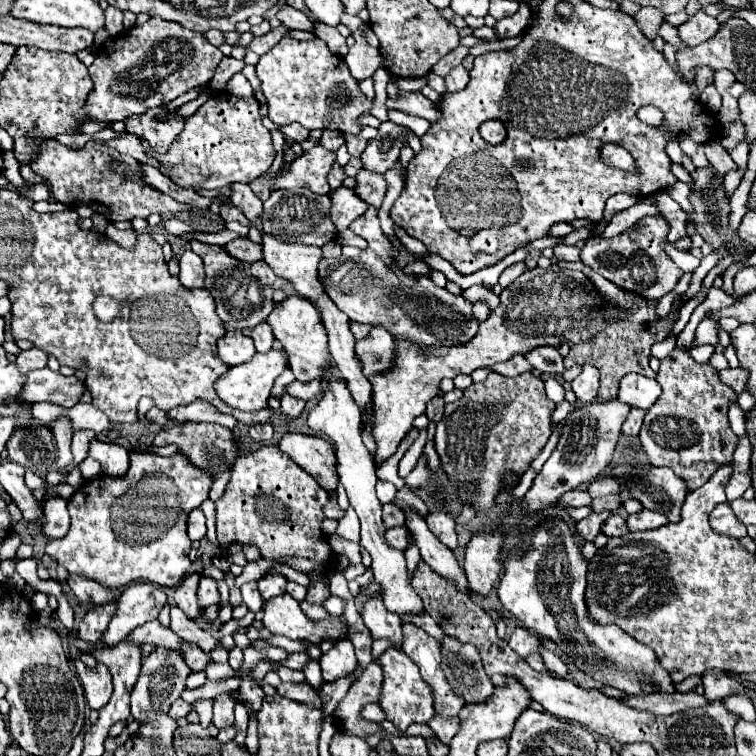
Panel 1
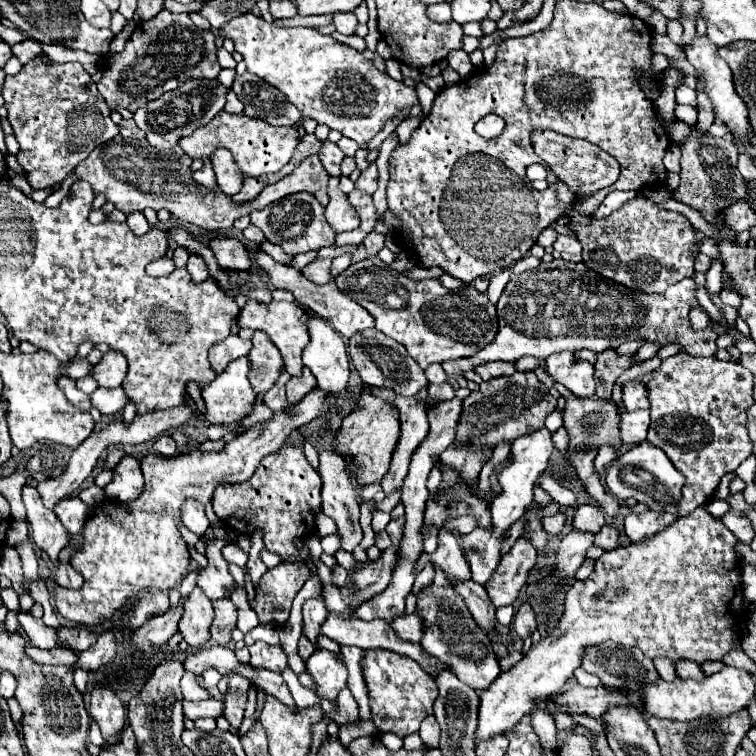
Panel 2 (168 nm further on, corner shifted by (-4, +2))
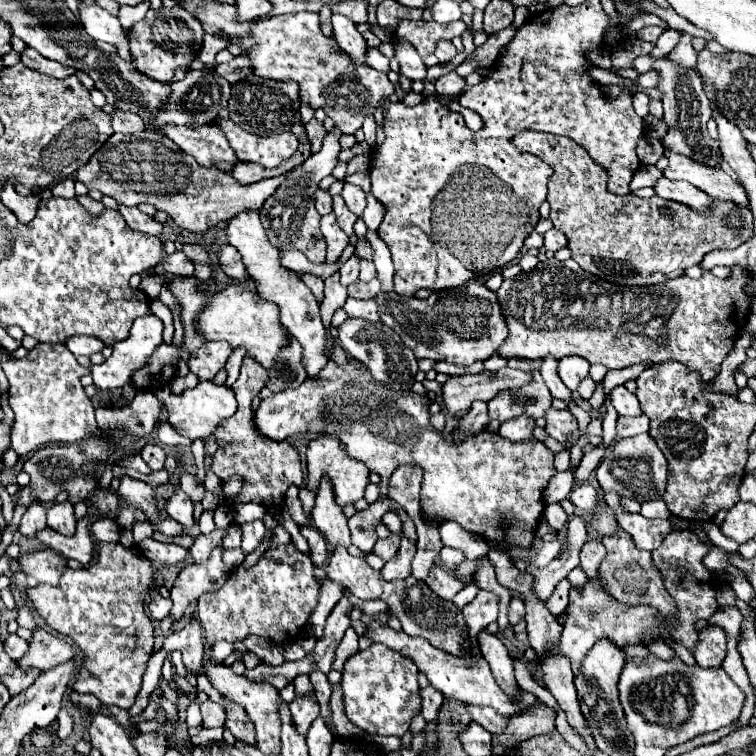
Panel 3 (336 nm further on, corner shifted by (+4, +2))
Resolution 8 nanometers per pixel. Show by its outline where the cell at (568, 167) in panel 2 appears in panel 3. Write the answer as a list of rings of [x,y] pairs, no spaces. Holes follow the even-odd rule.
[[[525,130],[513,138],[513,144],[519,150],[531,152],[541,160],[547,160],[555,174],[549,178],[549,194],[547,202],[551,204],[551,220],[555,228],[559,228],[567,236],[567,248],[571,250],[571,258],[587,272],[611,280],[621,286],[653,286],[661,284],[669,278],[683,276],[685,268],[695,266],[703,260],[703,256],[711,250],[733,250],[747,242],[753,236],[753,214],[747,206],[737,206],[735,202],[715,200],[715,212],[711,216],[699,216],[685,204],[673,200],[661,200],[659,196],[637,198],[637,196],[617,196],[607,190],[607,172],[597,166],[589,154],[575,144],[571,138],[531,132]]]

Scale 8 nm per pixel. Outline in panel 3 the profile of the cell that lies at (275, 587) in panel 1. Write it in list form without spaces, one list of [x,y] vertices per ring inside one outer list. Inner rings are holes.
[[[287,544],[269,548],[255,566],[233,570],[217,592],[199,598],[197,618],[203,624],[209,646],[215,642],[243,642],[247,636],[261,636],[275,644],[295,642],[305,632],[307,620],[317,606],[319,586],[313,576],[313,562],[307,554],[287,554]]]

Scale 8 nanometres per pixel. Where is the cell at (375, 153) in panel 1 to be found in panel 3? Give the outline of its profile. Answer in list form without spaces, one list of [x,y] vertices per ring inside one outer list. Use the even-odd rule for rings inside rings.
[[[345,182],[345,188],[343,188],[341,196],[343,196],[347,208],[349,208],[355,216],[361,216],[361,214],[363,214],[367,202],[365,202],[365,192],[363,192],[359,186],[353,186],[353,184]]]

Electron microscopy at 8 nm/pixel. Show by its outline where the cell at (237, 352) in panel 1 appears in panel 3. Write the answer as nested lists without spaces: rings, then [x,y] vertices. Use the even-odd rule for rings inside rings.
[[[205,342],[199,352],[191,352],[187,366],[199,380],[213,380],[231,356],[227,342]]]

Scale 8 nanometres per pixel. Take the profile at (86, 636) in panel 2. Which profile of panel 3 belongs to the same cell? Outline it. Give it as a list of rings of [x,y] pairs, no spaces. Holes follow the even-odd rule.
[[[35,630],[27,642],[29,650],[25,652],[23,660],[17,662],[17,666],[23,670],[35,668],[39,672],[45,672],[73,658],[73,646],[45,630]]]

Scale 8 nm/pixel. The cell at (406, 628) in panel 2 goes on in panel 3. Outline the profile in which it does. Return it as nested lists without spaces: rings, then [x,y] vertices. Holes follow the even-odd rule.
[[[349,594],[349,600],[352,606],[361,608],[364,615],[372,616],[388,610],[385,602],[381,600],[362,601],[352,594]]]

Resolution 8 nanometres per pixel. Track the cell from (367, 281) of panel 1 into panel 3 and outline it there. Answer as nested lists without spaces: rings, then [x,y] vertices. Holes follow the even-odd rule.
[[[469,280],[459,288],[433,292],[427,300],[403,298],[399,294],[383,292],[375,300],[379,302],[383,324],[393,328],[417,358],[473,364],[475,360],[491,358],[509,336],[507,322],[503,320],[503,312],[499,308],[497,292],[491,292],[479,280]]]

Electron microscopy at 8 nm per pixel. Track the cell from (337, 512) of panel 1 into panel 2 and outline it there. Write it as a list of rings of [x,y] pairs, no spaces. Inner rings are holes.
[[[317,450],[319,452],[319,476],[323,480],[323,490],[321,490],[321,512],[329,518],[335,520],[337,528],[339,528],[339,536],[341,536],[341,548],[347,552],[353,552],[353,548],[361,542],[363,532],[359,526],[359,504],[355,500],[351,482],[349,482],[349,474],[347,474],[347,466],[343,462],[343,458],[333,452],[333,450]]]

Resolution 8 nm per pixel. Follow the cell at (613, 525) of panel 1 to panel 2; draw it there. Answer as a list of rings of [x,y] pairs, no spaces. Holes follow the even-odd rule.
[[[605,524],[595,534],[595,546],[601,546],[603,550],[613,550],[619,544],[619,528],[615,524]]]

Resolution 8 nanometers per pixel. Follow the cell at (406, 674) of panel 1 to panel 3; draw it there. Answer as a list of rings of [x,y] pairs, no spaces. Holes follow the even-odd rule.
[[[373,644],[357,652],[345,662],[341,680],[347,718],[369,734],[401,738],[409,730],[411,718],[421,710],[417,674],[419,670],[411,658],[391,648],[383,648],[383,644]]]

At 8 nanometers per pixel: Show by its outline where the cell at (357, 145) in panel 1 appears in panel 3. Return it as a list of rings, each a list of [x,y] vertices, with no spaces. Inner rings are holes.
[[[355,173],[353,174],[353,176],[349,176],[349,178],[347,178],[347,180],[349,180],[349,182],[351,182],[351,184],[357,184],[357,186],[361,186],[361,188],[363,188],[363,191],[366,194],[369,194],[371,191],[371,180],[370,180],[370,176],[369,173]]]

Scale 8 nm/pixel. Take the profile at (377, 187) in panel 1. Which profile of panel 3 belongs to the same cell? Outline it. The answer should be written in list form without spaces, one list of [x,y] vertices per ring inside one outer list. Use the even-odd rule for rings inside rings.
[[[333,196],[333,214],[337,216],[337,224],[341,226],[341,230],[345,230],[345,234],[353,234],[353,224],[355,224],[357,216],[353,212],[349,212],[349,208],[345,206],[345,200],[341,196]]]

